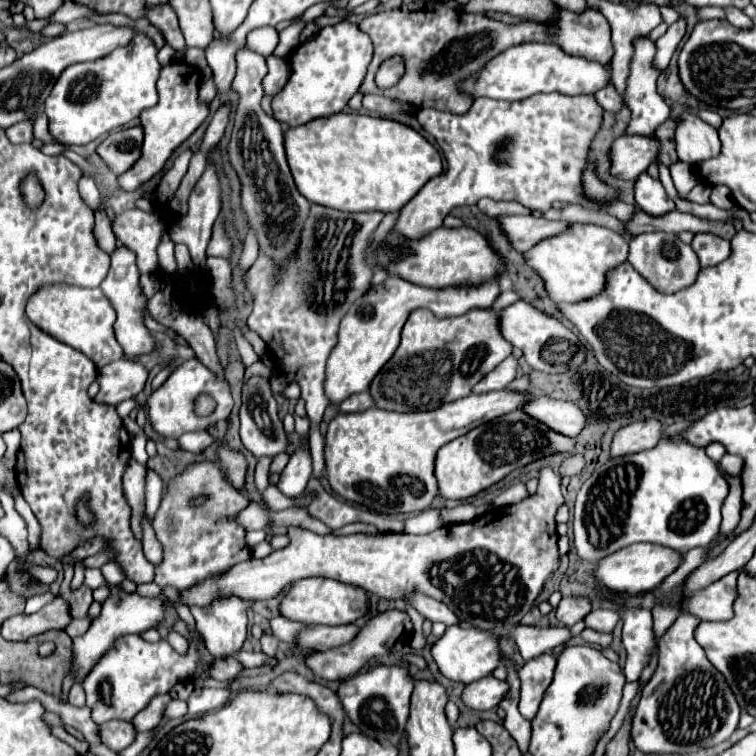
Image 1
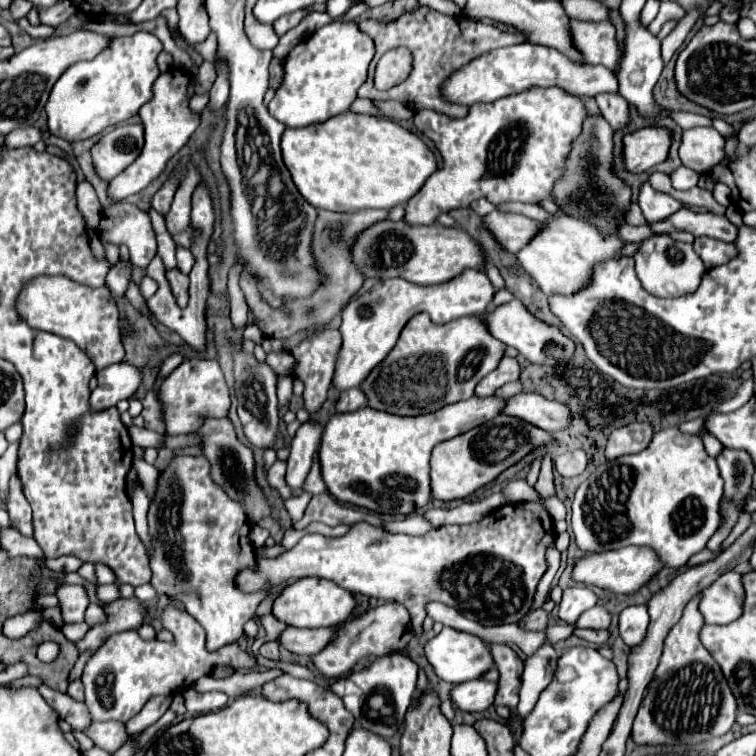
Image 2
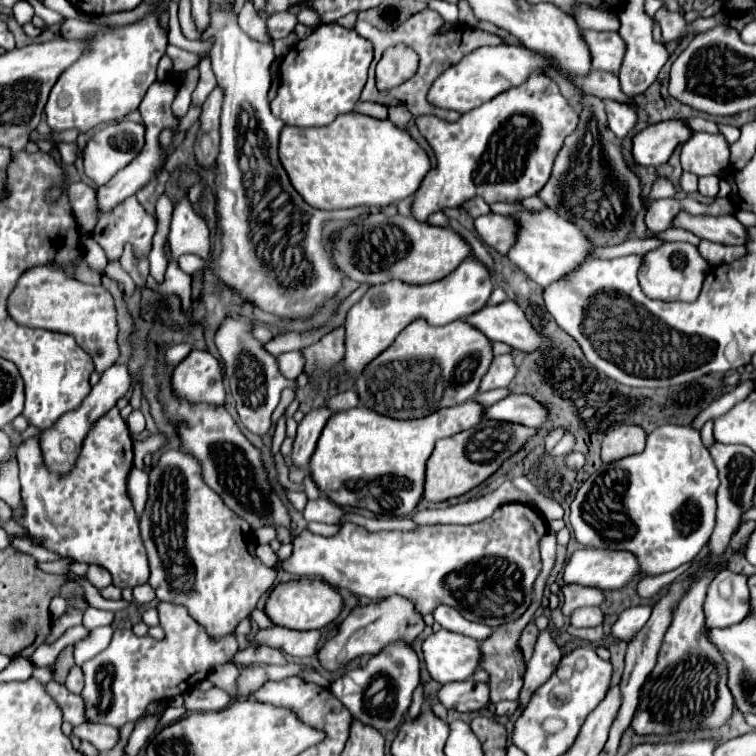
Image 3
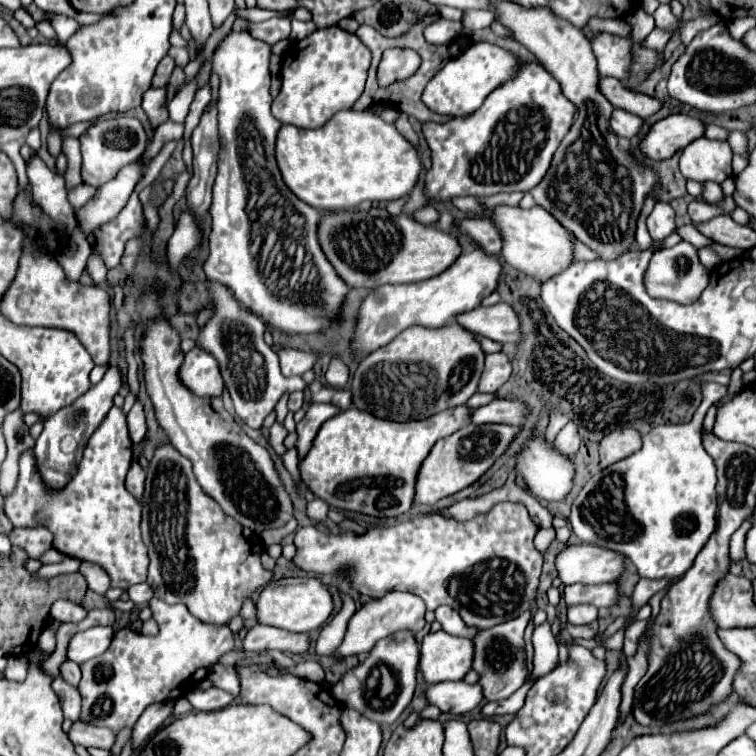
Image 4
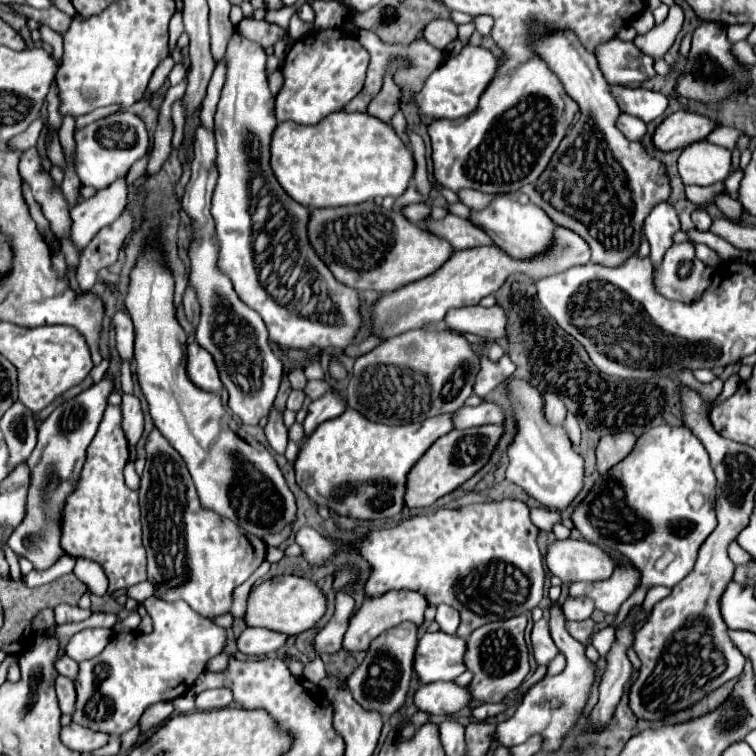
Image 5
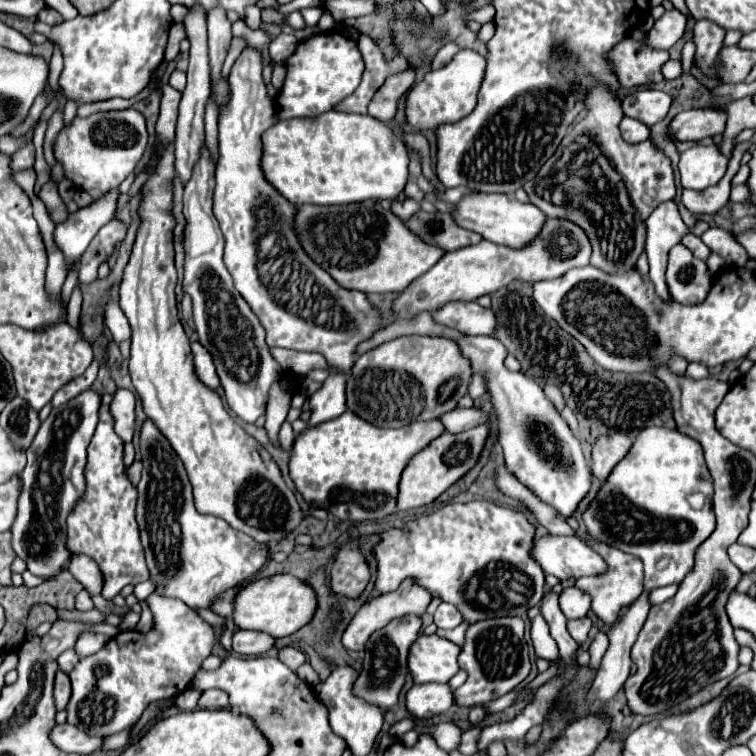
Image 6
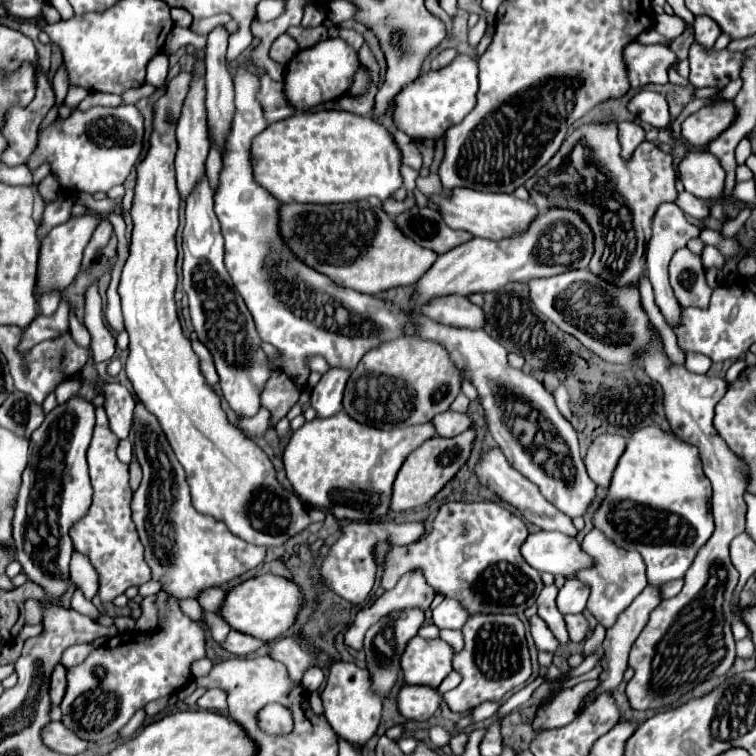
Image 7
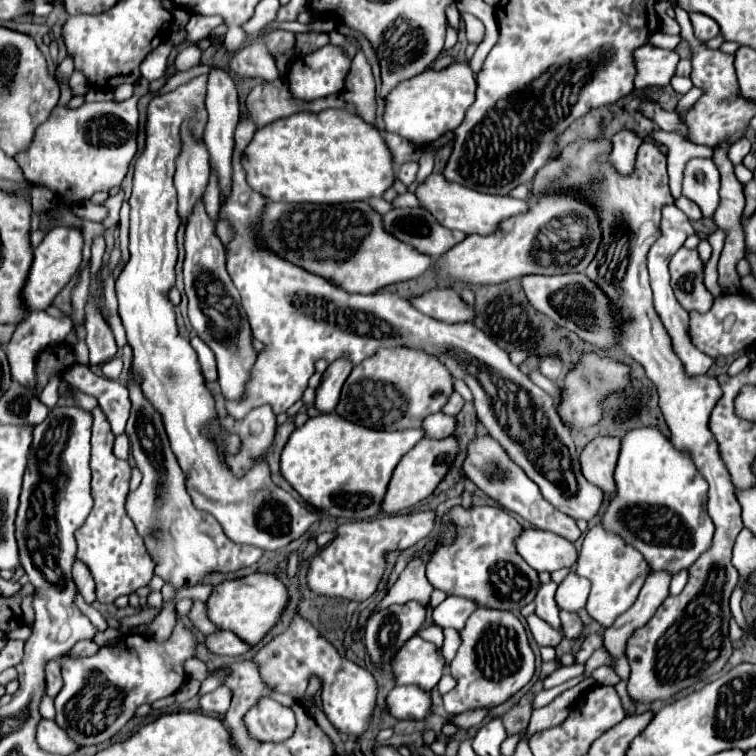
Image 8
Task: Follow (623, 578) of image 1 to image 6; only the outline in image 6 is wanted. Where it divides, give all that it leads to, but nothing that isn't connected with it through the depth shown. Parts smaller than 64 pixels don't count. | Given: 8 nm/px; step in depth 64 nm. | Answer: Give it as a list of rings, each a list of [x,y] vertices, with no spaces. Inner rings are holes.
[[[546,534],[542,538],[534,538],[530,556],[546,574],[556,576],[560,582],[602,574],[606,570],[604,560],[576,536]]]

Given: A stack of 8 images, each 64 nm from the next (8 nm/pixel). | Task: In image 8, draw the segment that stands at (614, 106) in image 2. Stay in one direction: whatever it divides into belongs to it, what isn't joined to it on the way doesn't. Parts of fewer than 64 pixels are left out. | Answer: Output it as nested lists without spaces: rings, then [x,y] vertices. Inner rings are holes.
[[[622,130],[612,136],[612,150],[608,154],[602,154],[602,162],[608,162],[618,174],[628,176],[634,170],[636,152],[642,144],[642,138],[630,130]]]

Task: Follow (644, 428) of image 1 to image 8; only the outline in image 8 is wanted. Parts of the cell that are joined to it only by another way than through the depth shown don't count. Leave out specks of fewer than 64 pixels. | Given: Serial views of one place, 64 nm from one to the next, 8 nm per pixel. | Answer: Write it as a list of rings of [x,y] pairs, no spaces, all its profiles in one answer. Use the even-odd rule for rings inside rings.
[[[598,436],[580,454],[580,468],[586,480],[602,488],[606,494],[616,494],[614,468],[620,452],[620,438]]]

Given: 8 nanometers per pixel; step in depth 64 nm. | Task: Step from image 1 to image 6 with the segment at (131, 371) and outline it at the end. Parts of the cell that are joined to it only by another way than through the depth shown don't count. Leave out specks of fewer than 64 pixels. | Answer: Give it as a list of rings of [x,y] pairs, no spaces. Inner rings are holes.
[[[86,390],[70,402],[52,408],[50,416],[42,422],[38,434],[28,448],[28,464],[22,472],[22,490],[18,496],[18,512],[12,532],[12,546],[34,576],[54,580],[68,564],[70,550],[66,548],[66,518],[72,514],[78,500],[86,492],[86,448],[98,424],[100,396]]]

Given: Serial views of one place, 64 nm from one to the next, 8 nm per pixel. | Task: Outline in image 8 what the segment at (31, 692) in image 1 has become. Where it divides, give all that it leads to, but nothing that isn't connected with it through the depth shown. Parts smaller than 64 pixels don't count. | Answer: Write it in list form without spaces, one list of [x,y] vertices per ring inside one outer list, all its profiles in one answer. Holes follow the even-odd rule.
[[[48,660],[44,668],[46,668],[46,694],[54,698],[60,692],[60,688],[62,688],[62,676],[60,676],[58,662],[56,660]]]

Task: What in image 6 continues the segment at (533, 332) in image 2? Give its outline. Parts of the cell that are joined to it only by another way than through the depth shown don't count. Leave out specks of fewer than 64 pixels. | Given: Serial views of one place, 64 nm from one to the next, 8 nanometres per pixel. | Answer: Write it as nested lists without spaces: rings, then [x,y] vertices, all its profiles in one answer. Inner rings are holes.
[[[448,302],[432,312],[434,322],[454,328],[462,334],[492,334],[494,332],[494,312],[482,308],[476,302]]]

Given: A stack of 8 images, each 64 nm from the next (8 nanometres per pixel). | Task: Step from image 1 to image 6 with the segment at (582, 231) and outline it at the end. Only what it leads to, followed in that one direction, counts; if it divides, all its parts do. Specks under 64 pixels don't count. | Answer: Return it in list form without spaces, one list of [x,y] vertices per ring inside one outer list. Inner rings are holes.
[[[472,192],[462,196],[462,200],[454,206],[452,218],[460,228],[468,228],[482,238],[494,242],[494,244],[506,244],[514,248],[522,248],[534,236],[542,230],[542,224],[546,220],[544,212],[540,208],[534,208],[534,204],[518,202],[510,194],[482,194],[482,192]]]

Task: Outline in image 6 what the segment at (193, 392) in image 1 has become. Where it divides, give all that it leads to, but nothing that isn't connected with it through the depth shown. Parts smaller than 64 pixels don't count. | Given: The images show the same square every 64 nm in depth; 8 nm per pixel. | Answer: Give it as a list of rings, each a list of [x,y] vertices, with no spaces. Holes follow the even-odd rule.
[[[192,342],[192,354],[194,354],[194,366],[196,366],[196,374],[198,378],[212,390],[216,390],[220,386],[220,380],[218,380],[218,374],[216,374],[216,368],[214,368],[214,362],[212,362],[212,356],[210,352],[200,344],[200,342]]]

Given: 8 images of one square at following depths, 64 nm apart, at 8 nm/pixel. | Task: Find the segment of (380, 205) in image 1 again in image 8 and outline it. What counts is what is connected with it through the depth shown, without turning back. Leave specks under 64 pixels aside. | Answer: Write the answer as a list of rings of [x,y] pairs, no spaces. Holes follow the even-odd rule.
[[[322,110],[318,114],[312,114],[312,112],[296,112],[288,118],[280,118],[276,122],[270,122],[266,126],[262,126],[260,130],[254,132],[254,138],[250,140],[250,144],[246,146],[244,150],[244,158],[242,158],[242,166],[246,170],[246,180],[250,184],[252,190],[260,192],[264,198],[272,200],[272,202],[314,202],[314,204],[340,204],[340,202],[346,202],[346,200],[368,200],[372,196],[382,196],[394,182],[394,166],[392,166],[392,154],[390,150],[386,148],[380,132],[376,128],[372,128],[370,124],[366,124],[360,116],[356,116],[354,112],[348,112],[348,110]]]

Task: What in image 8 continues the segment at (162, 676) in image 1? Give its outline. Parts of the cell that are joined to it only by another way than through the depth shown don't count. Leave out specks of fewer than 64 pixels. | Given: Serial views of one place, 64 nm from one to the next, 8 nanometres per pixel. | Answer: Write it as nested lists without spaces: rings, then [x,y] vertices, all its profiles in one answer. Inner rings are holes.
[[[180,622],[176,624],[170,640],[164,644],[156,644],[152,638],[142,636],[142,634],[126,634],[126,636],[122,636],[122,640],[116,646],[100,648],[94,656],[84,656],[84,658],[62,656],[60,658],[60,672],[64,678],[64,686],[58,692],[58,696],[54,698],[54,706],[56,706],[54,722],[78,746],[104,744],[120,732],[120,728],[136,714],[138,706],[150,704],[150,702],[156,702],[160,698],[174,694],[186,680],[186,672],[182,668],[182,662],[192,656],[194,656],[194,636]]]

